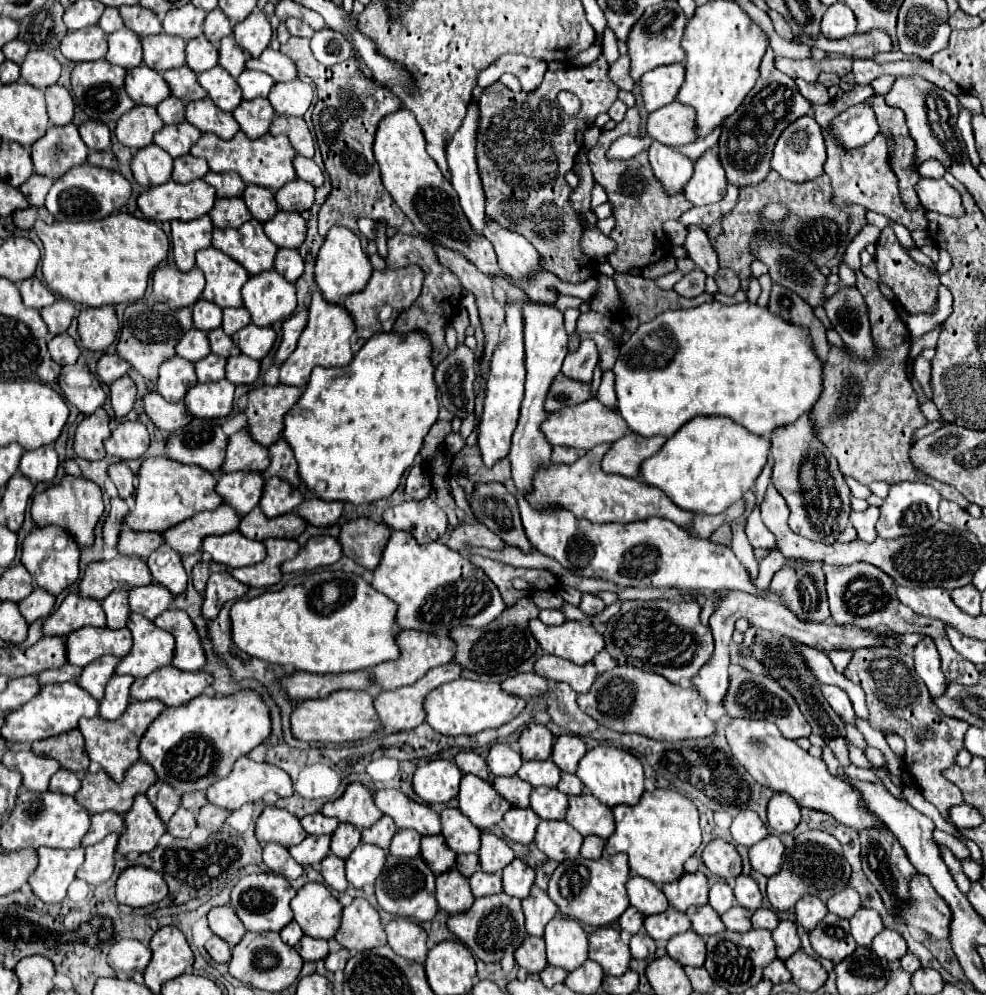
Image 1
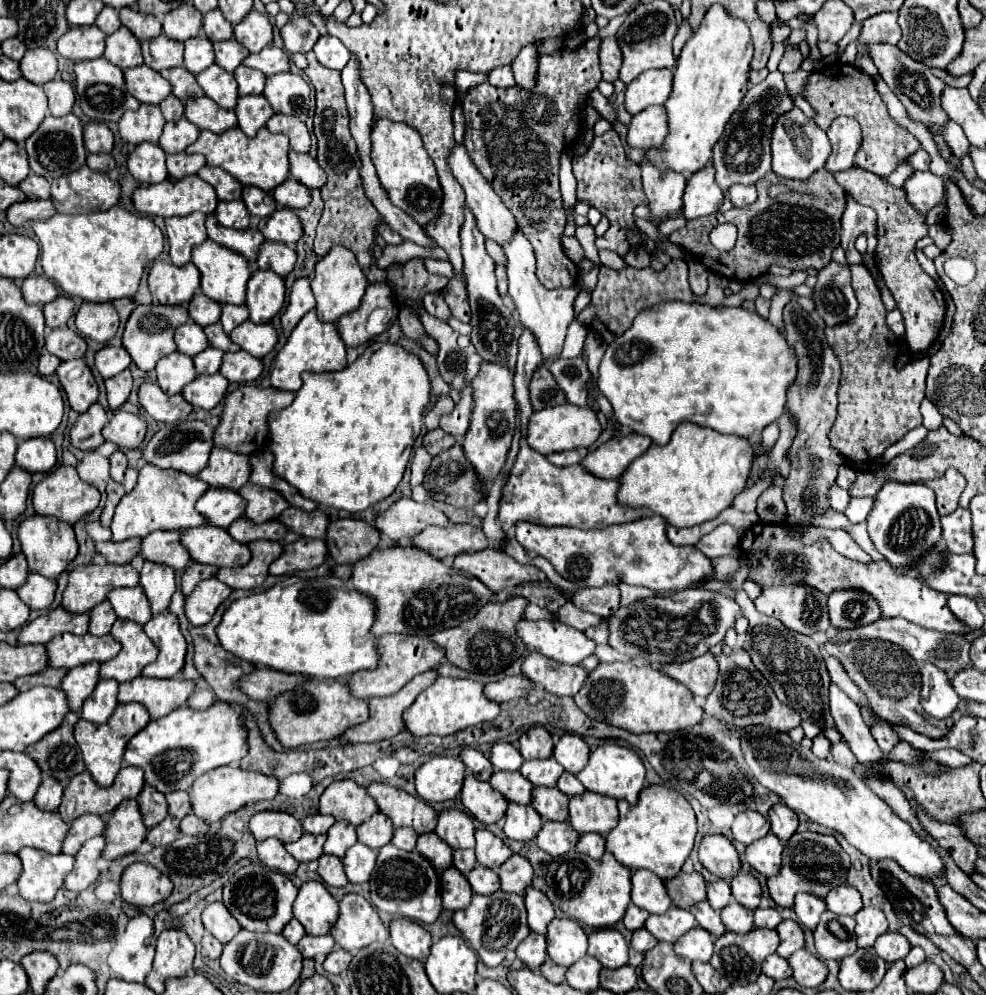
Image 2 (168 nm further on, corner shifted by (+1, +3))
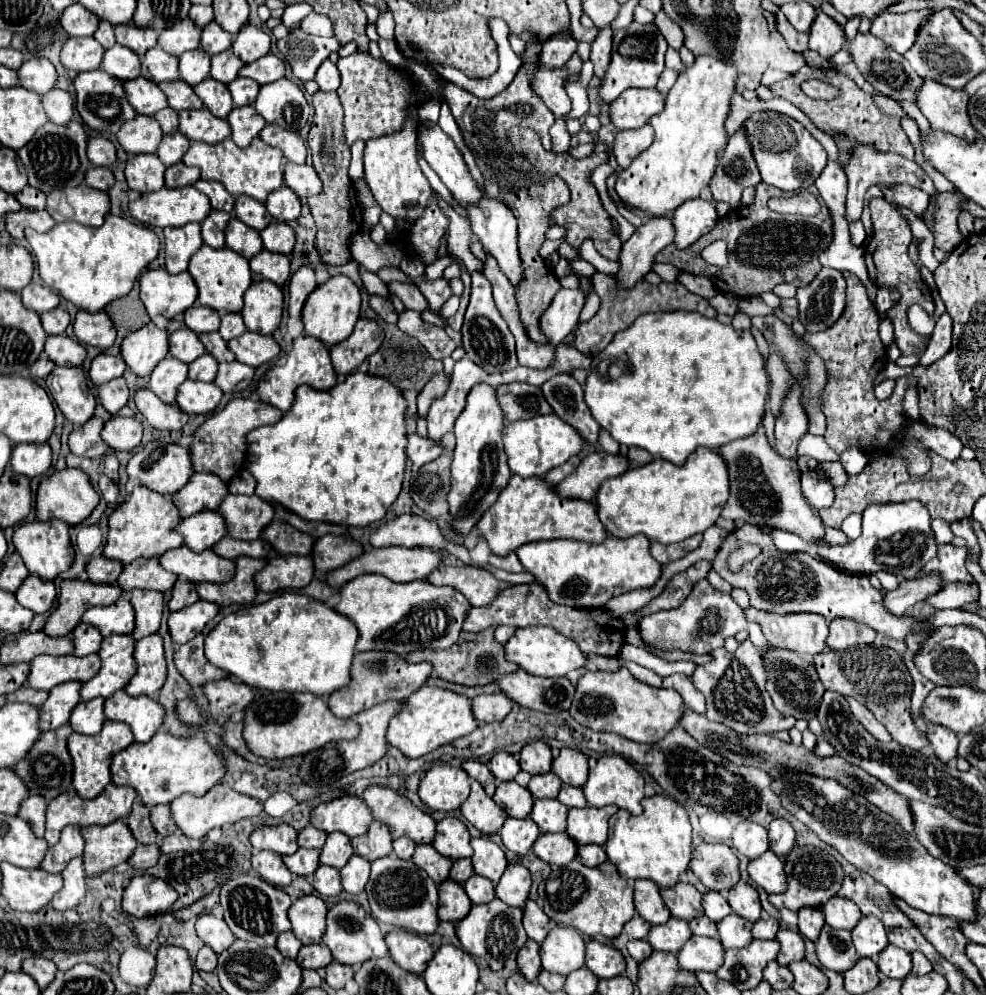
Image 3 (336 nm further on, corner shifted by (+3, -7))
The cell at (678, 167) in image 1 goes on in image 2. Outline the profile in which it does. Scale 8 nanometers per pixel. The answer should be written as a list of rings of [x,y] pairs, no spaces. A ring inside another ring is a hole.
[[[641,162],[643,170],[643,190],[649,198],[649,208],[655,218],[665,220],[667,214],[679,210],[683,206],[683,190],[685,190],[685,176],[675,176],[675,172],[667,172],[667,176],[659,176],[659,168],[655,164]]]

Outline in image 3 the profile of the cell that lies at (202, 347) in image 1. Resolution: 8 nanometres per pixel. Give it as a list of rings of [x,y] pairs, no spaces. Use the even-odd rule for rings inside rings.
[[[181,328],[169,336],[169,354],[185,364],[205,354],[205,346],[197,338],[197,334],[189,328]]]

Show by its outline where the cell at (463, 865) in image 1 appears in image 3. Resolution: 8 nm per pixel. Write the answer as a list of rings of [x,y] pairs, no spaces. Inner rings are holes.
[[[461,858],[461,860],[455,860],[453,862],[453,868],[451,868],[451,874],[449,878],[459,882],[459,884],[465,884],[465,880],[473,874],[473,866],[471,866],[471,858]]]

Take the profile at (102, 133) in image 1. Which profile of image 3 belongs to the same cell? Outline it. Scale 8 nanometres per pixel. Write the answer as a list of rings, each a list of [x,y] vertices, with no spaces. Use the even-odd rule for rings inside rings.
[[[103,136],[89,138],[87,144],[87,156],[93,166],[111,166],[117,160],[115,154],[115,144]]]

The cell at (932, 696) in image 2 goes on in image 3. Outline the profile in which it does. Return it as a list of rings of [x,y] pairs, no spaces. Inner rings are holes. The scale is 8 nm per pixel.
[[[927,724],[927,738],[935,750],[935,756],[943,762],[943,764],[949,764],[951,760],[957,758],[957,736],[943,728],[943,726],[935,726],[935,724]]]

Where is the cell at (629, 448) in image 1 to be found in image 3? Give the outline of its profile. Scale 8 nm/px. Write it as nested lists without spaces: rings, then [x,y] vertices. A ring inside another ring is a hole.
[[[591,452],[581,460],[577,470],[569,474],[563,482],[553,486],[561,498],[573,498],[573,500],[593,500],[597,488],[603,480],[621,476],[629,468],[629,460],[623,456],[613,456],[607,452]]]

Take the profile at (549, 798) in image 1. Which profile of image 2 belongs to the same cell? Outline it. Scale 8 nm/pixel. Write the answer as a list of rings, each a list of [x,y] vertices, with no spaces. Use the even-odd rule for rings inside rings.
[[[547,786],[533,788],[531,806],[541,814],[543,822],[549,822],[549,820],[565,822],[569,816],[567,804],[569,804],[569,796],[563,794],[559,788],[547,788]]]

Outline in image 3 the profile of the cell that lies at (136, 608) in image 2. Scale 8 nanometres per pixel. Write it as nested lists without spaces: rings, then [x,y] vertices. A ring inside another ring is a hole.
[[[119,598],[111,606],[89,608],[81,618],[81,622],[95,626],[101,636],[131,634],[133,620],[135,620],[133,606],[131,606],[131,602],[127,598]]]

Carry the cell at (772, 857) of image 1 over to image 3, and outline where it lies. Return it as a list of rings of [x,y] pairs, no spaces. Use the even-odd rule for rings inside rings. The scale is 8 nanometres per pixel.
[[[767,850],[759,858],[751,860],[747,870],[751,880],[767,894],[781,894],[787,886],[787,876],[783,868],[785,868],[785,860],[781,860],[771,850]]]

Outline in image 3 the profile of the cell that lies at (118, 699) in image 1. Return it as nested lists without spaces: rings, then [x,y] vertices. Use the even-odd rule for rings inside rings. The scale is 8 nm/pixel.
[[[93,698],[89,702],[79,702],[69,718],[69,726],[73,728],[73,732],[81,732],[87,736],[93,736],[97,732],[101,732],[101,726],[105,722],[103,716],[103,698]]]

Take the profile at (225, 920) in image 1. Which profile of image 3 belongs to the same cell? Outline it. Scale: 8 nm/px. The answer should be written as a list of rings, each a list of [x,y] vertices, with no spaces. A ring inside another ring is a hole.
[[[213,914],[199,916],[195,928],[197,928],[197,936],[207,946],[211,946],[215,950],[215,954],[221,954],[223,950],[227,950],[233,944],[233,940],[235,940],[235,936],[229,930],[229,926],[225,924],[225,920],[223,918],[215,918]]]

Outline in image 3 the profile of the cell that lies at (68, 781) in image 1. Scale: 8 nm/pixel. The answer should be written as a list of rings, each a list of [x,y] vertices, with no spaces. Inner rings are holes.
[[[31,794],[29,798],[25,798],[25,802],[21,802],[21,810],[17,812],[17,816],[29,822],[31,830],[41,838],[45,832],[45,810],[47,810],[45,798],[41,798],[39,794]]]

